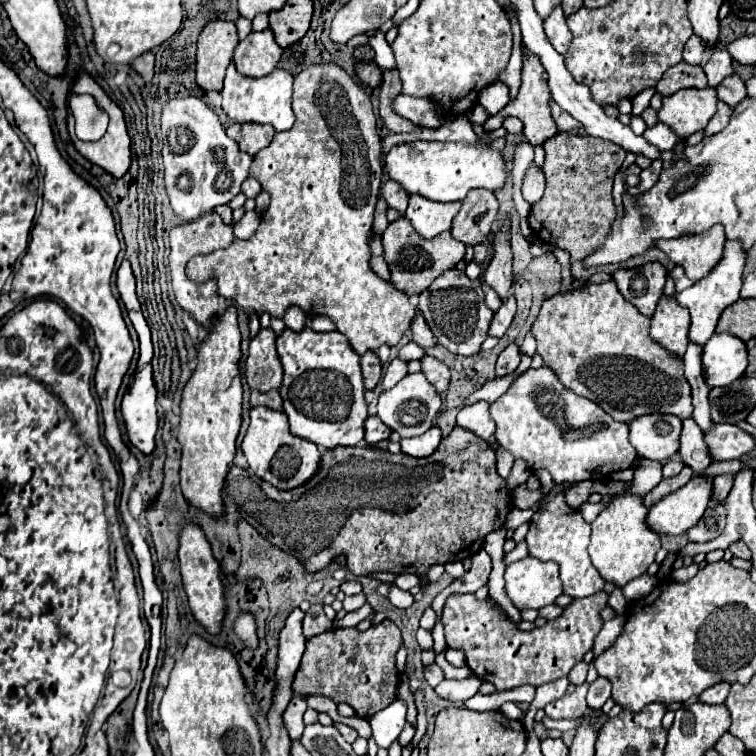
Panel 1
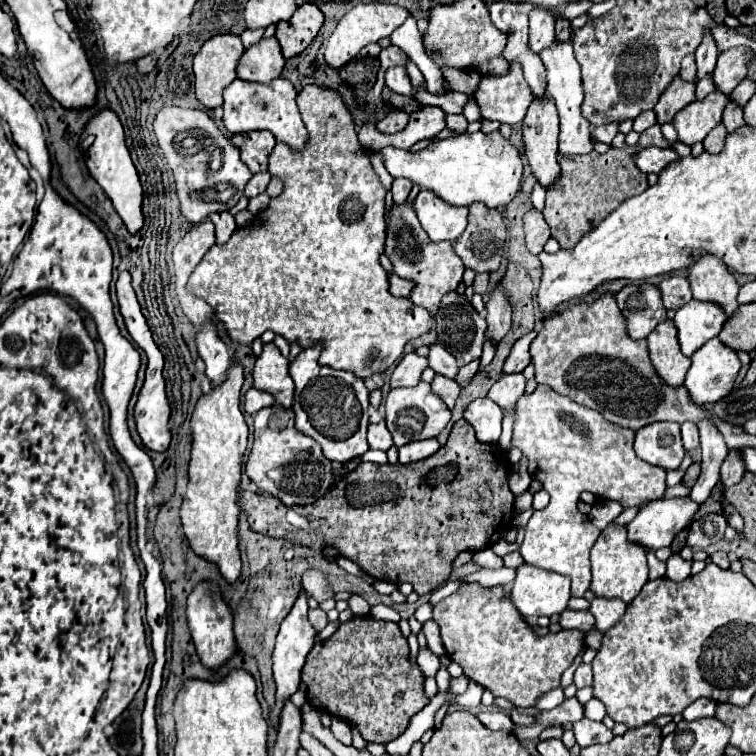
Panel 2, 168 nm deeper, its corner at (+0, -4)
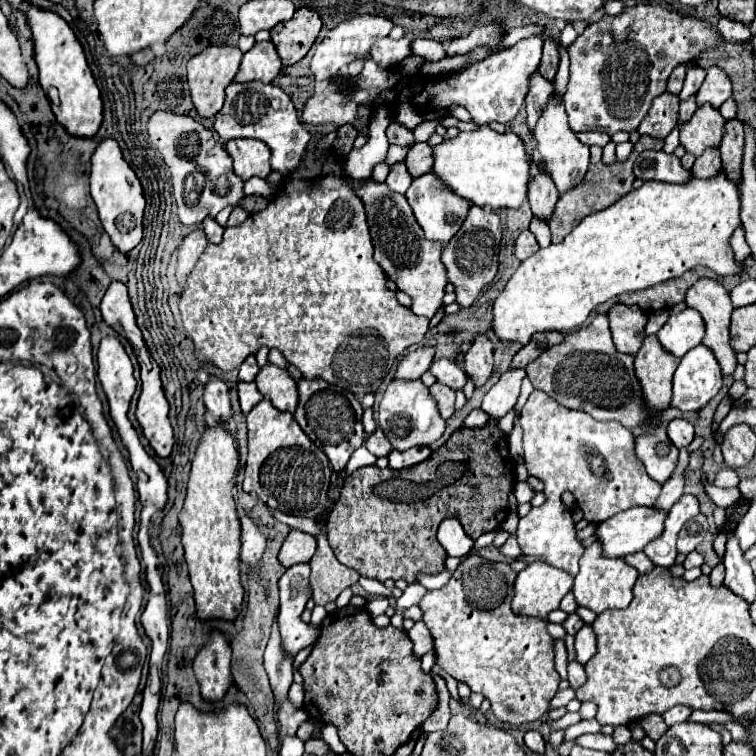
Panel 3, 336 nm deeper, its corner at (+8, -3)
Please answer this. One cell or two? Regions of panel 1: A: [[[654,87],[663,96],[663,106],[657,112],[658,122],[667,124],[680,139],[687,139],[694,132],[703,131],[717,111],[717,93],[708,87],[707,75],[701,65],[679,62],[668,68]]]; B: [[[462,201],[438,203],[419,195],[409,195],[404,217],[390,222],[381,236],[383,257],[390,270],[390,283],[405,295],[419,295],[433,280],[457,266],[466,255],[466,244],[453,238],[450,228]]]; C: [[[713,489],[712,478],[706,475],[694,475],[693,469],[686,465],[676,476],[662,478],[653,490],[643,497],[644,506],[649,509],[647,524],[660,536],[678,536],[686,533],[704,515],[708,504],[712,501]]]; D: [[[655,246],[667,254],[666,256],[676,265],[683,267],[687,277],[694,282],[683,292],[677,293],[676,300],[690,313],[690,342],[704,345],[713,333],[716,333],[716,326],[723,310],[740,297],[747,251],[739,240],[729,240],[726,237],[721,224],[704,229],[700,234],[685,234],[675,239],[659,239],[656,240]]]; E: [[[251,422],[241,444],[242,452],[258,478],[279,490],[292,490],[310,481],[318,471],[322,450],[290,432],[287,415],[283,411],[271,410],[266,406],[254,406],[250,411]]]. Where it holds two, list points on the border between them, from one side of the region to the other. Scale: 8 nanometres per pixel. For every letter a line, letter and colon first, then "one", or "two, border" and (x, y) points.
A: two, border (707, 87), (684, 87), (663, 97)
B: two, border (403, 217), (422, 237), (429, 238), (441, 231), (449, 231)
C: two, border (694, 475), (683, 485), (665, 495), (649, 509)
D: two, border (728, 239), (723, 244), (720, 258), (705, 275), (694, 282)
E: one

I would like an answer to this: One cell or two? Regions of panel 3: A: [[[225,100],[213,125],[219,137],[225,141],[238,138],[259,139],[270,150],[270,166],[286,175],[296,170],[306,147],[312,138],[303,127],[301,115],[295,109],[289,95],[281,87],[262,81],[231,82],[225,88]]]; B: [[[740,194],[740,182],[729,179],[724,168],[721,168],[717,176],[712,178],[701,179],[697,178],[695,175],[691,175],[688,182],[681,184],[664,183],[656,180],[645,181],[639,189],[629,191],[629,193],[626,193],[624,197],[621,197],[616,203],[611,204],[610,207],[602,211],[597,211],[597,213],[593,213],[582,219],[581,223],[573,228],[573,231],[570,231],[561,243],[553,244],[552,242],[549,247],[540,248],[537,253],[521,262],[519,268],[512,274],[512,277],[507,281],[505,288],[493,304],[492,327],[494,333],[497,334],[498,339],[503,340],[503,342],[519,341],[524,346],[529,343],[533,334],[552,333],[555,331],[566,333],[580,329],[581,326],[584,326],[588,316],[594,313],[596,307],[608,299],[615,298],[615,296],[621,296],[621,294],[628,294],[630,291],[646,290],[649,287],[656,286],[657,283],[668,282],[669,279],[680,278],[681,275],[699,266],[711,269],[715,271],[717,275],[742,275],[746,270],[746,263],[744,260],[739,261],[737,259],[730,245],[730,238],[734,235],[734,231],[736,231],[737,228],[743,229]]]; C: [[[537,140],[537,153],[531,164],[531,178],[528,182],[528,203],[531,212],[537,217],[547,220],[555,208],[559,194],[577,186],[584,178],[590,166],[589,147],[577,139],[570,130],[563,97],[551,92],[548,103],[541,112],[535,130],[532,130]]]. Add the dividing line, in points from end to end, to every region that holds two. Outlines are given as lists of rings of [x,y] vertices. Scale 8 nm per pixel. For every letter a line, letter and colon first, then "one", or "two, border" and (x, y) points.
A: one
B: one
C: two, border (536, 158), (541, 161), (542, 166), (547, 170), (559, 193)

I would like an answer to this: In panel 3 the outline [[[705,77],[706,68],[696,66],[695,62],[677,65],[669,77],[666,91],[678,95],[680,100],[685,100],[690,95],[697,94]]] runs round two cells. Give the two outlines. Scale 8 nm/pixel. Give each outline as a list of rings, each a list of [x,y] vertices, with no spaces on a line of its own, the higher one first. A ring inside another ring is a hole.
[[[695,62],[688,64],[688,69],[684,79],[683,88],[678,93],[680,100],[685,100],[690,95],[697,94],[699,88],[705,80],[706,68],[701,68],[695,65]]]
[[[686,63],[677,65],[677,67],[673,69],[672,75],[670,75],[669,80],[667,82],[666,91],[674,95],[678,95],[678,93],[681,92],[687,69],[688,64]]]

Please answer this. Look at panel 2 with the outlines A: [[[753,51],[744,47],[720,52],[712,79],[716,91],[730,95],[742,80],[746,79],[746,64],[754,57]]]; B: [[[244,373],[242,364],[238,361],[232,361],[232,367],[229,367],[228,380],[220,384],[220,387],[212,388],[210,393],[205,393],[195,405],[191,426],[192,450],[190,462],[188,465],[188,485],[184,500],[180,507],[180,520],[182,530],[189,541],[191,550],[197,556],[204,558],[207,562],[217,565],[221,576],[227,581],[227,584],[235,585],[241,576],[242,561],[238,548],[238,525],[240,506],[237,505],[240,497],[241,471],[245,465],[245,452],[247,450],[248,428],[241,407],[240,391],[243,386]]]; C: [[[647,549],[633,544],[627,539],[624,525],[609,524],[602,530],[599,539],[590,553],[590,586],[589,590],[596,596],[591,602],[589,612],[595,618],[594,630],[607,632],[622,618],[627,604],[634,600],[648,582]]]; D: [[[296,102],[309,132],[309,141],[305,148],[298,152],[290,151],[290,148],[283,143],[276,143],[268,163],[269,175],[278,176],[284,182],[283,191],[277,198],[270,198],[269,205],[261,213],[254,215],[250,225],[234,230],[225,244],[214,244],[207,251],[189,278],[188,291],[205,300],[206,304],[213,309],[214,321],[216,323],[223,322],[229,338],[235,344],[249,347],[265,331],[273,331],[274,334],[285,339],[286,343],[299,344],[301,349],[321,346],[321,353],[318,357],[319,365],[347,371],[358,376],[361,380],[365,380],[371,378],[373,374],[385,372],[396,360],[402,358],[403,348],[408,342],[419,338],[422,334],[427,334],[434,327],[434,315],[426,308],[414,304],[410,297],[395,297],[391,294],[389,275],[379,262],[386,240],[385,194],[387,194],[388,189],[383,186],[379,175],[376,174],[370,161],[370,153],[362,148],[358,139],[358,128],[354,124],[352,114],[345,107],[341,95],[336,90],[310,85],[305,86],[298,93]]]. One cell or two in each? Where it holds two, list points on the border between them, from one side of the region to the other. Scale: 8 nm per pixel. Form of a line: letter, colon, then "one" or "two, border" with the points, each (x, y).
A: one
B: one
C: two, border (595, 597), (617, 598), (626, 604)
D: one

